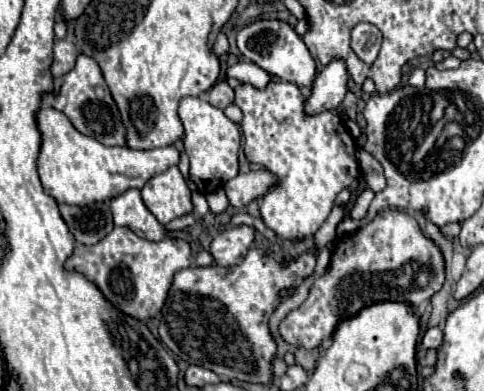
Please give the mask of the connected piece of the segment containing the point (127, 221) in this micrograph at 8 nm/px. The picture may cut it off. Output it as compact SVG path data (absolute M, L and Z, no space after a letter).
M129 189L115 197L111 201L111 213L115 225L129 227L143 239L163 241L169 235L169 231L165 231L165 225L159 223L153 213L145 207L139 189Z

